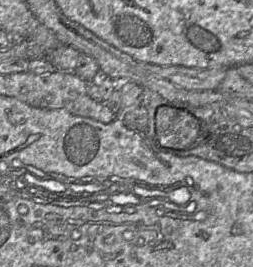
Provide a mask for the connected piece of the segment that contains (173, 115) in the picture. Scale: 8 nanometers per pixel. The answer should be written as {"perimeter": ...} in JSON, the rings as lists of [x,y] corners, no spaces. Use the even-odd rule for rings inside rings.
{"perimeter":[[[159,106],[155,129],[156,143],[160,148],[188,150],[200,143],[200,121],[186,109]]]}

